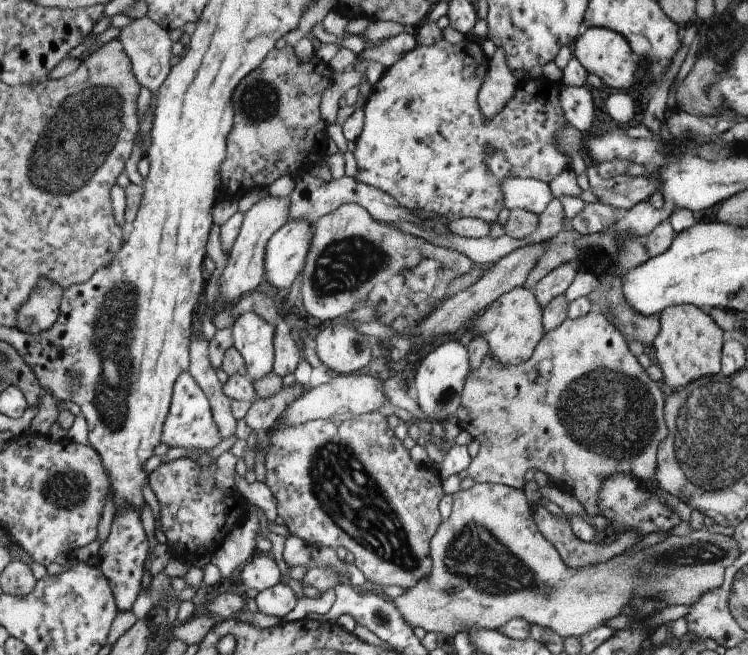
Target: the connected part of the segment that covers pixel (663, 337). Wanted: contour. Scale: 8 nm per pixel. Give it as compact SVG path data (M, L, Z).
M691 304L669 306L659 314L659 332L653 340L653 354L663 374L663 384L671 390L681 390L689 382L705 376L721 374L721 350L723 350L723 332L709 318L705 310L699 310Z

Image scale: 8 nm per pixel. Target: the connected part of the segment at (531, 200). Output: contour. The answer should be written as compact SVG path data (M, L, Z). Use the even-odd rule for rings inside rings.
M505 178L499 182L499 192L503 196L505 210L523 210L535 216L541 216L541 212L553 200L549 184L537 180Z

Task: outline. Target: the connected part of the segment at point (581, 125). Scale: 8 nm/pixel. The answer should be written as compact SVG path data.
M561 84L559 104L567 124L579 134L587 134L593 130L593 100L589 94L589 86L585 88L569 88Z

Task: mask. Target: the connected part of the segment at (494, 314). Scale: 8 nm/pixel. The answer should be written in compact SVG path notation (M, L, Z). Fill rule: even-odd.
M513 288L507 294L493 300L483 312L479 312L469 322L471 336L481 336L489 346L489 358L493 358L501 366L519 366L529 360L539 340L545 336L543 332L543 308L537 304L533 290L529 288Z

